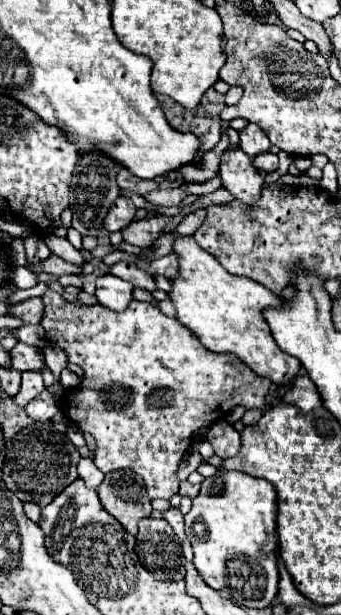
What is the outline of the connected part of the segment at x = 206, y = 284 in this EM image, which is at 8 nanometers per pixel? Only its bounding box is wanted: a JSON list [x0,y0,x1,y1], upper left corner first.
[168,236,300,384]

